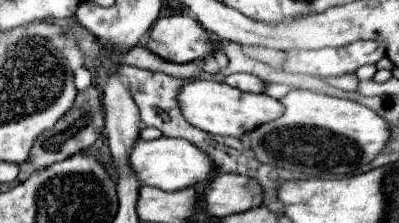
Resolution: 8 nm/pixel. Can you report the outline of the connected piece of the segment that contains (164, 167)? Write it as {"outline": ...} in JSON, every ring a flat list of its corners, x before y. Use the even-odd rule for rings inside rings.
{"outline":[[160,137,156,141,138,139,128,155,128,165,136,175,136,179,140,181,140,185,158,187,164,191,178,191,202,183,210,177,212,171,212,161,198,147,194,147,186,139,170,139,170,137]]}

